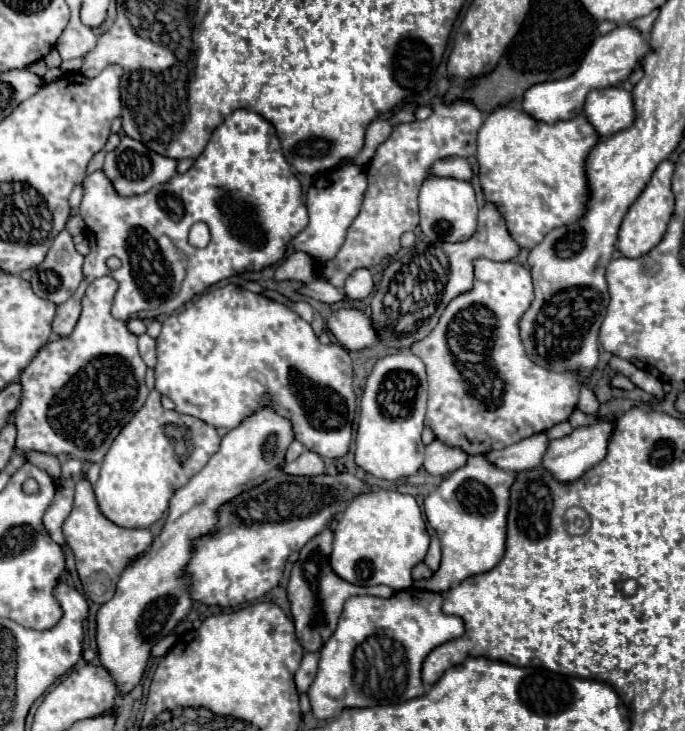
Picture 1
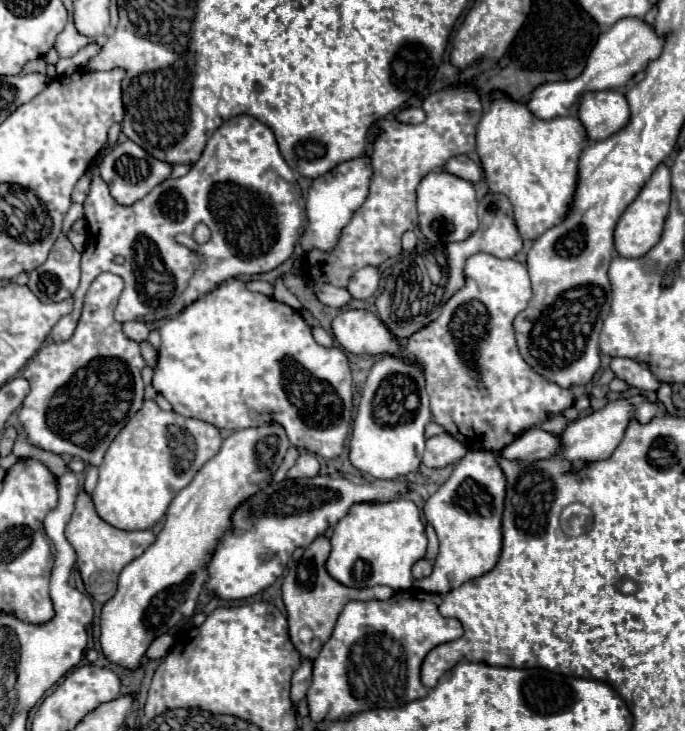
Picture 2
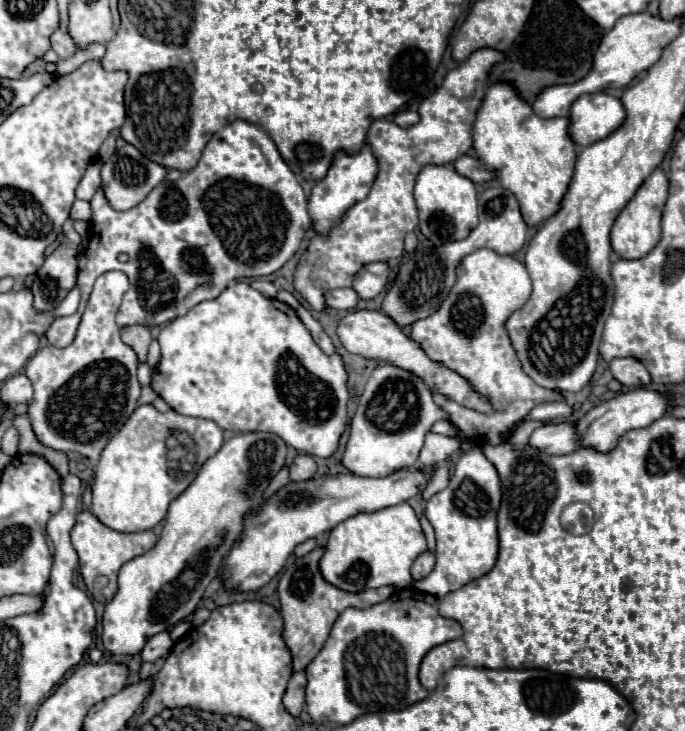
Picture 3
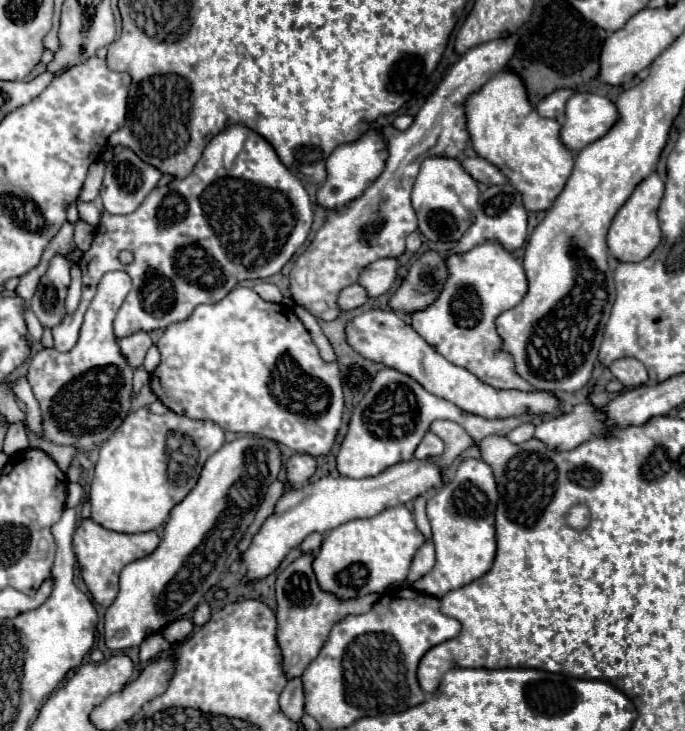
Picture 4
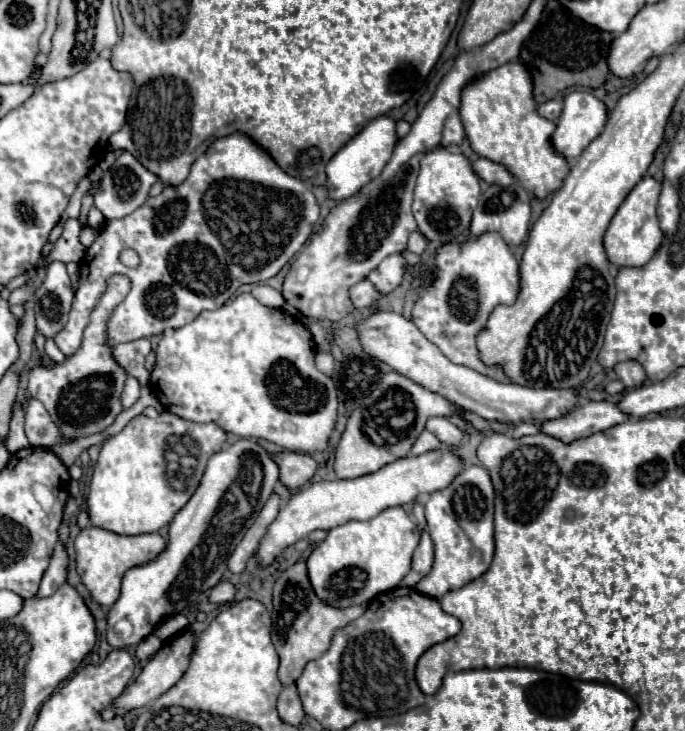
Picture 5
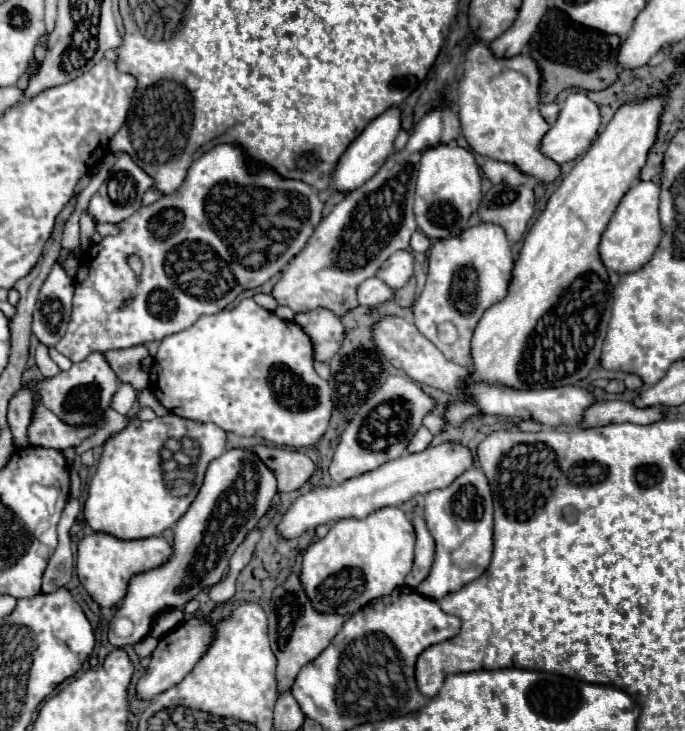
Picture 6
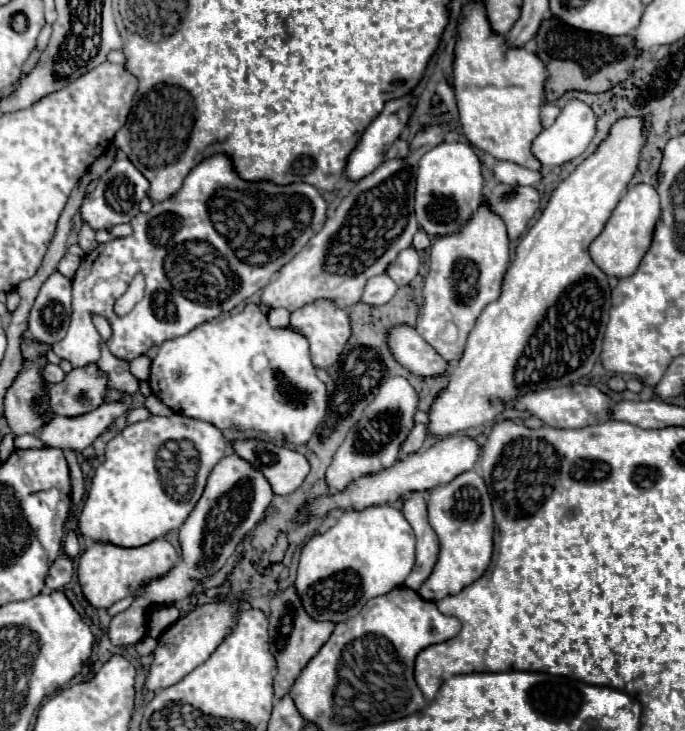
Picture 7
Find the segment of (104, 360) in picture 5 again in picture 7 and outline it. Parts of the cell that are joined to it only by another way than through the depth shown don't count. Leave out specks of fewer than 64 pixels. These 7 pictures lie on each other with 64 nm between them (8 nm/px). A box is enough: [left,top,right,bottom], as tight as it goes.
[48,364,108,418]

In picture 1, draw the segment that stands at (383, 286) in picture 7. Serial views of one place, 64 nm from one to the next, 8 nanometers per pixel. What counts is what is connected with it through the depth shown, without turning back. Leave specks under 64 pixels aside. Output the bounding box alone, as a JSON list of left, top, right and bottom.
[298,276,344,304]

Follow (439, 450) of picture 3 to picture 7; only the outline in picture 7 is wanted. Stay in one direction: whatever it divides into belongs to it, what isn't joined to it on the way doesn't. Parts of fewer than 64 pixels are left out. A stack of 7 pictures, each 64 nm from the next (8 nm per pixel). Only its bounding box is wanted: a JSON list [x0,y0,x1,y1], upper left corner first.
[402,424,428,454]

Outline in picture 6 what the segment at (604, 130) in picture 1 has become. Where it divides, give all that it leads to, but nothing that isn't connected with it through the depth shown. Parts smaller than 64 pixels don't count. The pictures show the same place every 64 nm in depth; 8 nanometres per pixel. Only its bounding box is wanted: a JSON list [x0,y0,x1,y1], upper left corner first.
[542,92,602,164]

